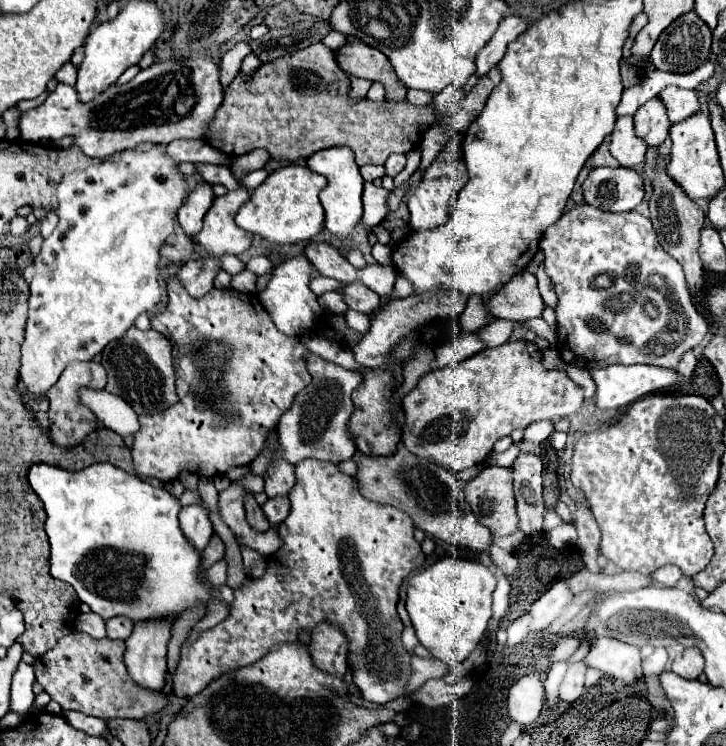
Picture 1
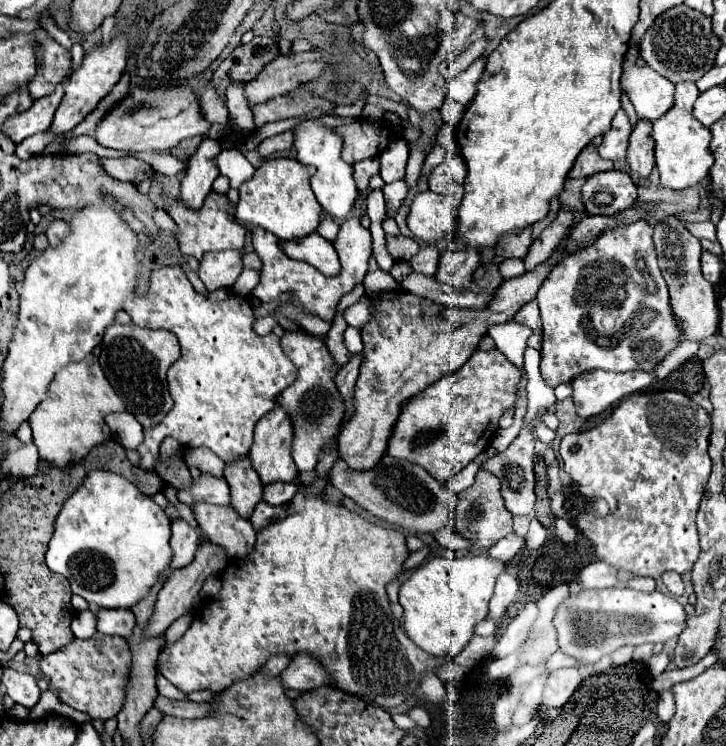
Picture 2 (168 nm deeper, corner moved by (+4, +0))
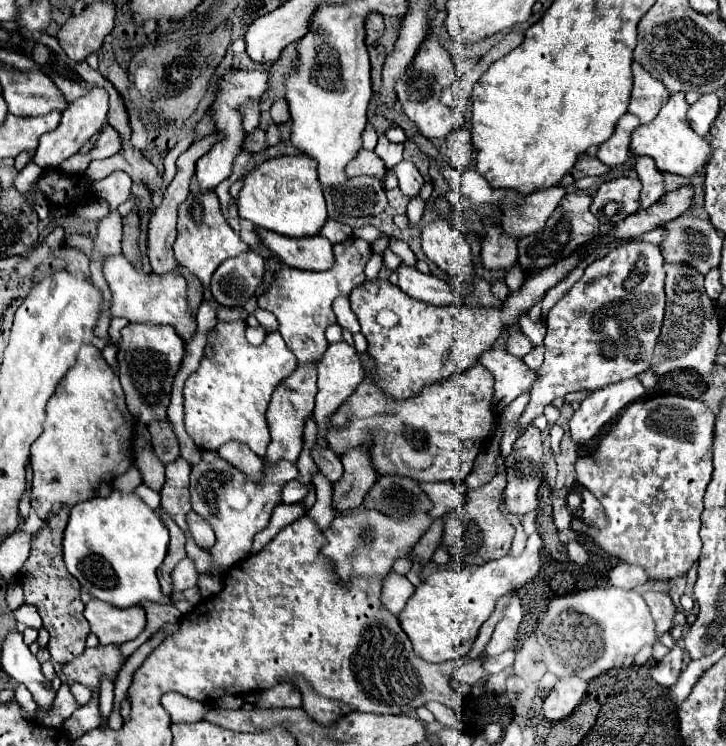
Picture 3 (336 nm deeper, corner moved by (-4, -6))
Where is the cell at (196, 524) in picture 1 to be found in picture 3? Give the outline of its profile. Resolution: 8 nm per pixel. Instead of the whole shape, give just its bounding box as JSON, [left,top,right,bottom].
[171,557,199,591]

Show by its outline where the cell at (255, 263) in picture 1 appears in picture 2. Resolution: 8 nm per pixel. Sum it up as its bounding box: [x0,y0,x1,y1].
[233,269,259,297]

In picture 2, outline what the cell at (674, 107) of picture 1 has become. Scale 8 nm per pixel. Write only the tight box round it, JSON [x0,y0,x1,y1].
[621,45,675,121]

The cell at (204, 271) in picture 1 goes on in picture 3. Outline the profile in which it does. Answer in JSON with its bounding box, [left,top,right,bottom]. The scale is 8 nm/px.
[211,249,265,307]

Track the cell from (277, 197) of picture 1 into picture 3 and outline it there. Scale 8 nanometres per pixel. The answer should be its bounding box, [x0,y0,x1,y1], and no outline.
[239,155,327,237]

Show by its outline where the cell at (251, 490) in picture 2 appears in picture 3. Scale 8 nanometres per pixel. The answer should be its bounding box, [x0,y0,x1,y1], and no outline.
[219,443,263,483]

